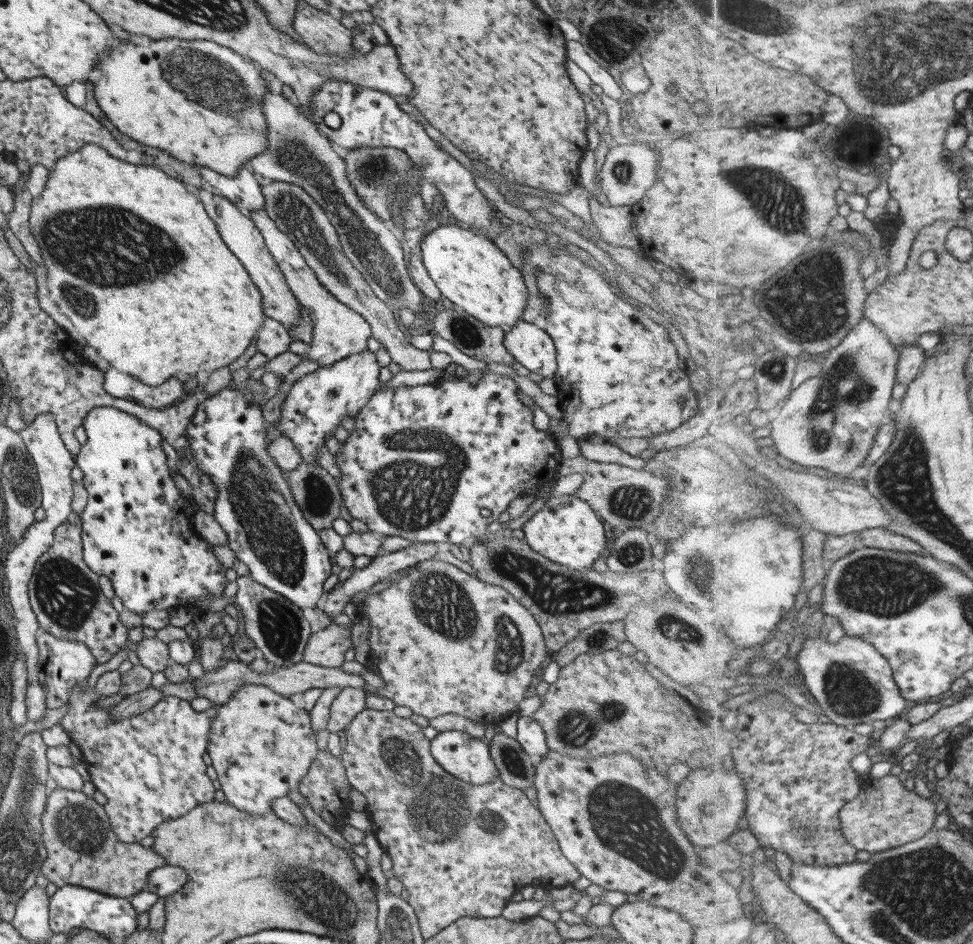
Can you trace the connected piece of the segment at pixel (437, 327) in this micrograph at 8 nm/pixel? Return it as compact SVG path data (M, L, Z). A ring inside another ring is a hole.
M453 305L453 309L429 310L427 320L425 323L429 328L435 330L437 336L448 340L458 348L463 354L475 358L475 360L482 360L486 362L500 362L501 364L511 364L514 358L506 351L503 346L504 330L500 327L487 327L479 320L468 316L458 306Z

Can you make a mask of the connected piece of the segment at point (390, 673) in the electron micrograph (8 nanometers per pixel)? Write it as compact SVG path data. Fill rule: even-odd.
M432 558L410 566L405 576L401 575L401 571L396 571L394 574L390 574L390 578L397 579L397 581L377 593L369 593L364 600L356 604L360 618L364 616L369 618L368 641L370 652L366 667L372 670L385 683L383 688L379 690L374 690L365 685L362 690L364 694L377 694L381 698L387 698L387 700L393 702L395 707L407 707L413 714L426 719L433 719L445 714L455 714L469 719L473 723L479 723L481 720L491 722L495 718L497 722L502 724L505 717L515 714L517 704L526 698L524 694L531 682L531 677L534 673L539 672L541 663L545 662L545 657L550 654L544 645L542 632L534 616L504 588L483 582L453 565Z

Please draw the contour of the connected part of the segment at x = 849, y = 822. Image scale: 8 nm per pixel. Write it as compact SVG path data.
M903 775L868 780L858 799L843 808L840 819L851 845L870 854L897 848L924 837L937 822L937 806L930 798L903 786Z

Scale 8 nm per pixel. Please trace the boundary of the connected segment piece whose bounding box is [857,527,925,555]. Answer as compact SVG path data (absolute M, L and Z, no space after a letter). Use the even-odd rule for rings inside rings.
M885 527L867 528L861 530L858 534L859 536L857 538L869 548L925 554L925 549L923 550L923 547L918 542L896 532L891 532Z

